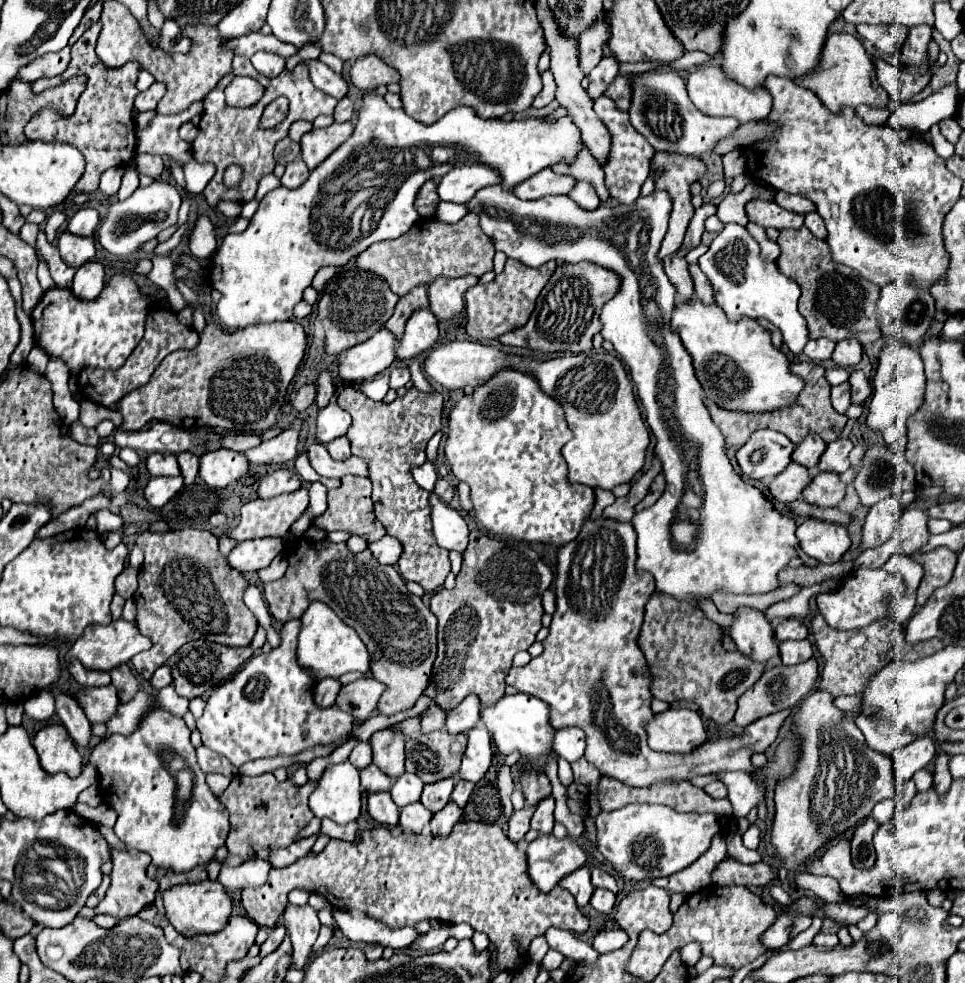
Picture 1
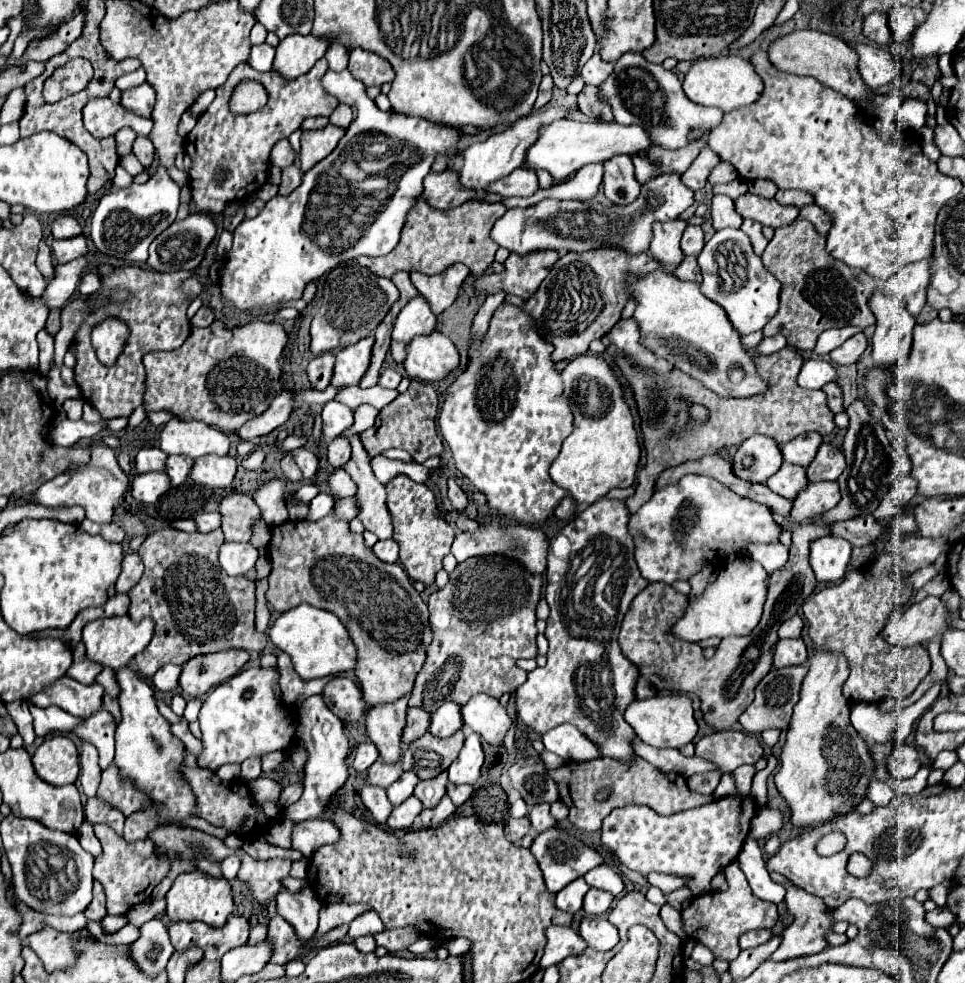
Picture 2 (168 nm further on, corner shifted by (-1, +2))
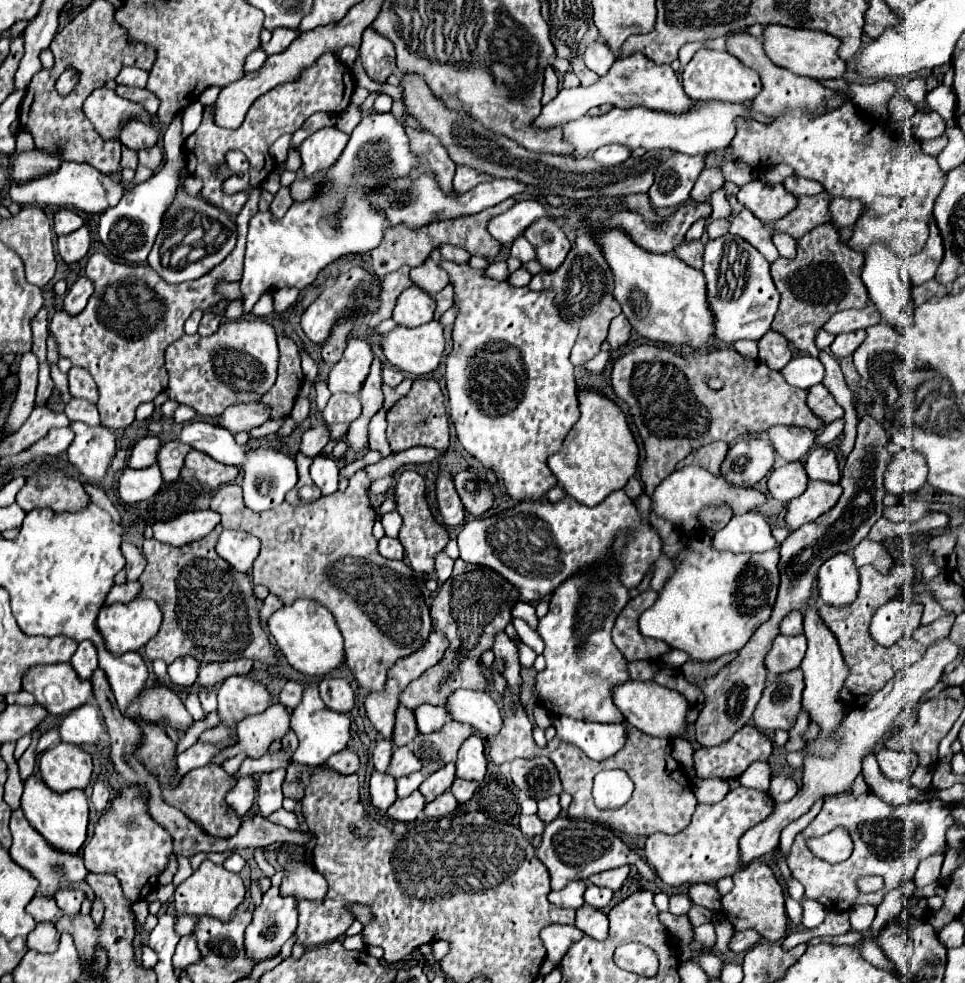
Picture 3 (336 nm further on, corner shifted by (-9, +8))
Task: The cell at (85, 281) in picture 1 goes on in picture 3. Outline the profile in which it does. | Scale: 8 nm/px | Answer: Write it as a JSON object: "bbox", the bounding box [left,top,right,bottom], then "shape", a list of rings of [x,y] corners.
{"bbox":[63,278,93,316],"shape":[[[79,278],[71,286],[71,290],[65,294],[63,312],[71,314],[71,316],[77,316],[85,308],[85,304],[87,304],[87,300],[89,300],[91,294],[93,294],[93,282],[87,280],[87,278]]]}

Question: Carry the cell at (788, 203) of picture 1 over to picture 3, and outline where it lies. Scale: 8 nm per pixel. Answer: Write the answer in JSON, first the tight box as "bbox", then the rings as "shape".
{"bbox":[783,174,825,196],"shape":[[[795,174],[789,176],[783,182],[783,186],[795,196],[813,196],[813,194],[819,194],[819,192],[825,190],[821,184],[817,184],[813,180],[807,180],[807,178],[801,178],[801,176],[795,176]]]}

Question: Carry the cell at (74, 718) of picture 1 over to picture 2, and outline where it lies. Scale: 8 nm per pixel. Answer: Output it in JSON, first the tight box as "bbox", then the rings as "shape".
{"bbox":[79,740,101,796],"shape":[[[79,740],[79,754],[81,754],[81,788],[85,796],[95,796],[99,780],[101,780],[101,768],[99,768],[99,756],[91,742]]]}

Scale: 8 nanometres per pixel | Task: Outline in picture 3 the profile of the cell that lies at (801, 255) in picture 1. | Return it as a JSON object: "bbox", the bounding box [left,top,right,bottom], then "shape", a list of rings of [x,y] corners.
{"bbox":[771,224,869,358],"shape":[[[821,224],[821,228],[813,228],[813,232],[805,234],[797,242],[795,260],[777,258],[771,264],[771,278],[781,294],[773,330],[785,336],[797,350],[817,358],[819,350],[815,346],[815,334],[825,324],[827,316],[837,310],[861,308],[869,300],[865,284],[861,282],[863,262],[865,258],[861,252],[839,242],[839,234],[833,224]]]}

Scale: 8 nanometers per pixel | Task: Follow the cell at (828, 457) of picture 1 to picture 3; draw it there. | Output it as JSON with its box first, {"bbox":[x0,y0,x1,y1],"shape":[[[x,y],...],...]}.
{"bbox":[805,446,841,484],"shape":[[[815,446],[809,452],[809,458],[805,462],[805,472],[807,472],[809,480],[821,480],[821,482],[837,484],[841,478],[837,454],[823,448],[823,446]]]}

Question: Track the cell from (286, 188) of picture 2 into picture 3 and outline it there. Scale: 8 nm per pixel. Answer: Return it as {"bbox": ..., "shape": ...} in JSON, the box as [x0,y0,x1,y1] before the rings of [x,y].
{"bbox":[269,188,293,218],"shape":[[[279,188],[279,192],[275,194],[275,198],[273,198],[273,202],[271,202],[269,212],[273,214],[273,218],[283,218],[291,204],[293,204],[293,200],[291,200],[291,196],[289,196],[289,188]]]}

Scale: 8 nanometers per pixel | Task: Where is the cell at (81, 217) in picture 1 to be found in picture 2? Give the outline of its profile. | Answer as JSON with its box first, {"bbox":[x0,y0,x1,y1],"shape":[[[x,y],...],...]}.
{"bbox":[51,216,81,238],"shape":[[[57,216],[51,230],[55,238],[73,238],[81,234],[81,224],[73,216]]]}

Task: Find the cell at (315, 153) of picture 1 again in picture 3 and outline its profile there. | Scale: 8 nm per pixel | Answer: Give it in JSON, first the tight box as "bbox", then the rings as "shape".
{"bbox":[299,128,349,176],"shape":[[[321,128],[313,136],[309,136],[299,146],[303,174],[313,176],[317,172],[329,170],[345,150],[347,140],[349,136],[337,128]]]}

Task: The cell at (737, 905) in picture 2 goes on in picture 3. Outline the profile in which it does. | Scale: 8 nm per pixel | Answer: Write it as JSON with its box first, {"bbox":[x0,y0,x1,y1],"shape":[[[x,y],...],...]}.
{"bbox":[721,860,787,942],"shape":[[[753,860],[747,866],[739,868],[732,876],[733,890],[721,898],[723,902],[723,914],[733,924],[735,930],[757,930],[761,938],[769,942],[779,942],[787,934],[787,916],[785,916],[785,902],[783,902],[783,890],[773,874],[773,870]]]}

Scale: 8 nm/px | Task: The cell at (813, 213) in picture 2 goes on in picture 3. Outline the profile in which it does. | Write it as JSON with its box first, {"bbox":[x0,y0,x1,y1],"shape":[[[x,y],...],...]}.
{"bbox":[831,198,863,228],"shape":[[[833,198],[831,210],[833,210],[833,226],[845,228],[853,226],[859,220],[859,216],[863,214],[863,202],[853,198]]]}

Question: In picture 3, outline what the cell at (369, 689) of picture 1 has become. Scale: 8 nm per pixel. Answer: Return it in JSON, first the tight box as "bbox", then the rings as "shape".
{"bbox":[319,678,355,712],"shape":[[[323,678],[319,684],[321,698],[327,704],[327,708],[335,712],[351,712],[355,704],[353,688],[343,678]]]}

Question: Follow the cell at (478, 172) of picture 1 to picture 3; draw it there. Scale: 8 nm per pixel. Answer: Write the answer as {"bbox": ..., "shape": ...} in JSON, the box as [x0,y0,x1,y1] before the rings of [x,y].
{"bbox":[535,54,693,128],"shape":[[[633,54],[629,58],[617,60],[605,76],[601,76],[595,84],[591,86],[577,86],[571,90],[559,90],[557,98],[553,98],[549,104],[543,106],[541,116],[535,120],[537,126],[541,128],[551,128],[551,126],[561,126],[565,122],[577,120],[583,114],[587,114],[589,108],[601,106],[601,104],[611,104],[611,106],[621,106],[621,108],[631,108],[637,104],[643,104],[653,110],[663,110],[663,112],[685,112],[693,100],[685,96],[681,82],[677,80],[677,74],[671,70],[671,66],[657,66],[649,58],[641,54]]]}

